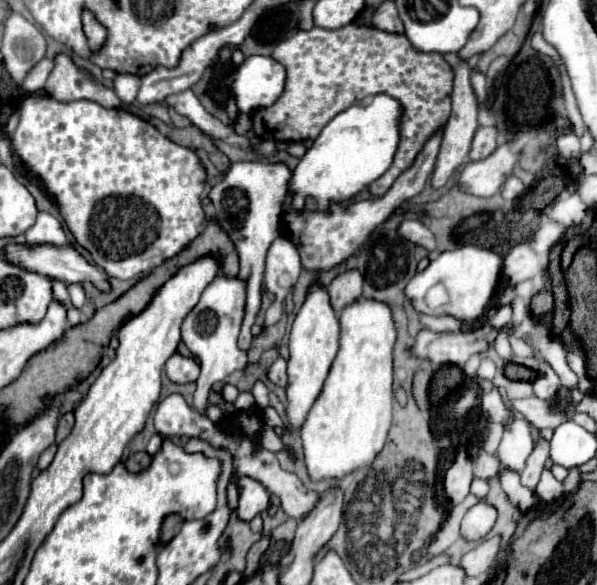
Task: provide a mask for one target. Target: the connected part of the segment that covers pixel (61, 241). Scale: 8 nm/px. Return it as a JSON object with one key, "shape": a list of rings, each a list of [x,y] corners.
{"shape":[[[38,212],[36,224],[24,234],[26,246],[66,246],[68,236],[62,226],[62,222],[48,214],[48,212]]]}

